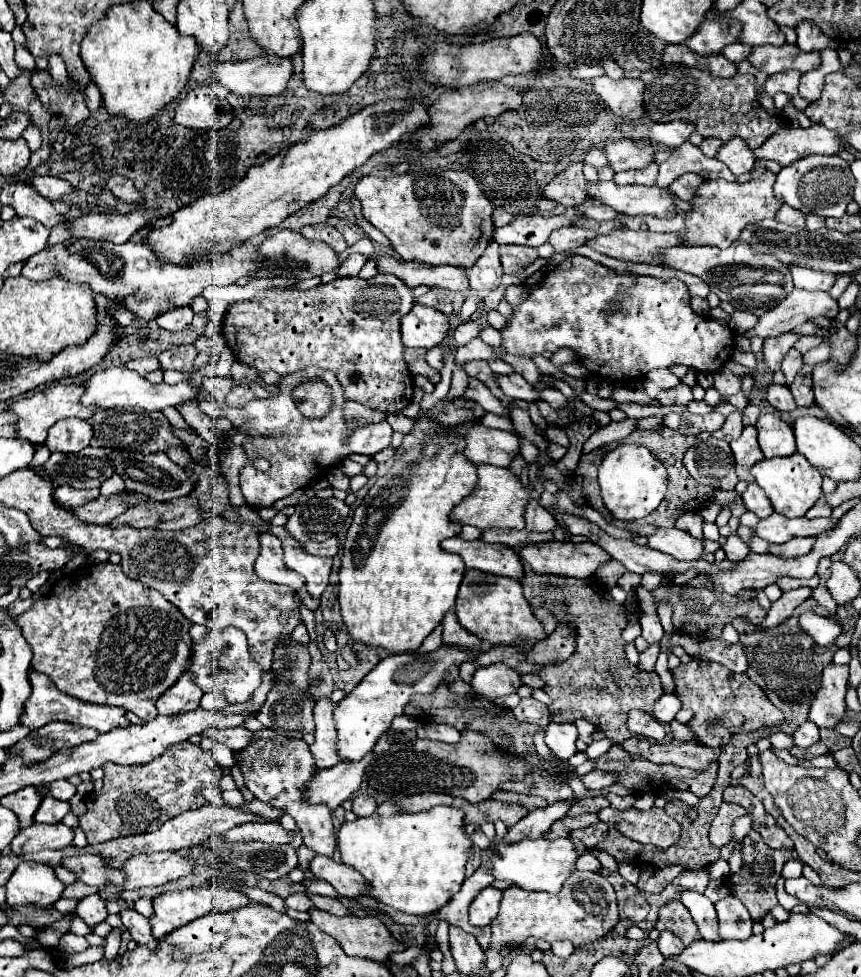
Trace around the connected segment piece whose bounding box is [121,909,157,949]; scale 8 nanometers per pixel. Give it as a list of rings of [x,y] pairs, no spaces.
[[[125,909],[121,911],[121,919],[137,945],[147,945],[149,949],[155,949],[157,939],[151,935],[151,925],[143,915],[139,915],[135,909]]]

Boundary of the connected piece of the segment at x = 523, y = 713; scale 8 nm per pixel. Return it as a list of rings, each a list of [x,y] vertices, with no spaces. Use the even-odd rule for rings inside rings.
[[[533,697],[521,699],[521,703],[513,709],[513,715],[515,715],[519,721],[539,725],[541,729],[545,729],[545,725],[551,723],[551,711],[549,711],[549,707],[543,705],[543,703],[539,703],[539,701],[533,699]]]

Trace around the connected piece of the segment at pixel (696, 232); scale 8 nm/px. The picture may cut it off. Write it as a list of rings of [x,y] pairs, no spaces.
[[[767,171],[763,177],[757,177],[745,185],[741,183],[729,183],[723,179],[703,181],[699,187],[699,197],[693,201],[693,211],[685,213],[685,233],[681,237],[687,239],[687,245],[715,245],[719,249],[729,247],[739,239],[739,233],[755,221],[763,219],[775,219],[775,213],[783,205],[775,193],[775,173]]]

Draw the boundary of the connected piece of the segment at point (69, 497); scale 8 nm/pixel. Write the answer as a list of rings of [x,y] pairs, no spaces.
[[[57,487],[55,499],[59,499],[59,505],[65,505],[69,509],[75,509],[87,501],[93,501],[99,495],[99,489],[71,489],[71,487]]]

